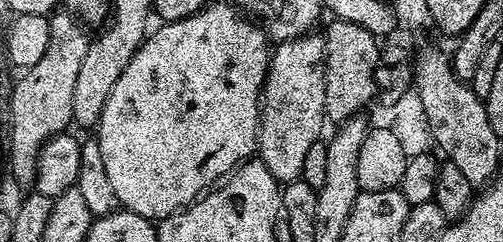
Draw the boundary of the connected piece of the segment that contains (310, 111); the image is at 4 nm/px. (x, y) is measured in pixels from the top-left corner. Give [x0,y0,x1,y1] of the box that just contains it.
[256,33,328,185]

